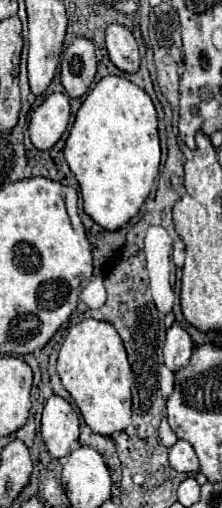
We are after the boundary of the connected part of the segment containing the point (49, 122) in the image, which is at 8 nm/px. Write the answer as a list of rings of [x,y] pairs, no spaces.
[[[52,92],[46,100],[32,112],[28,122],[30,140],[38,150],[52,148],[70,122],[70,98],[62,92]]]

